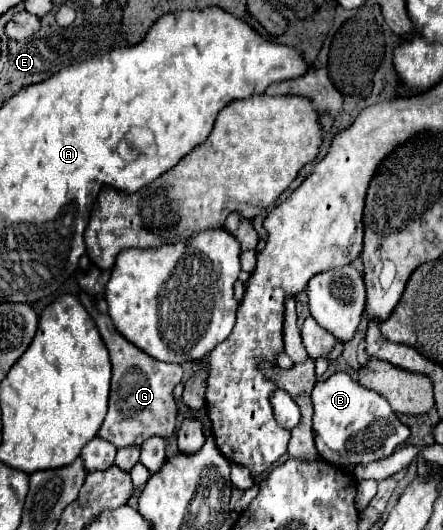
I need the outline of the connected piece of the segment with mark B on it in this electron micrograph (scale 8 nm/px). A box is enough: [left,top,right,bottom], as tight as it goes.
[313,372,411,466]

